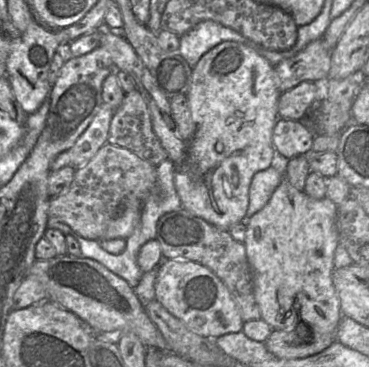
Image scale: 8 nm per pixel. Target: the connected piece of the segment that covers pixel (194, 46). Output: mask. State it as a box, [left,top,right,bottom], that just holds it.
[179,20,255,69]

